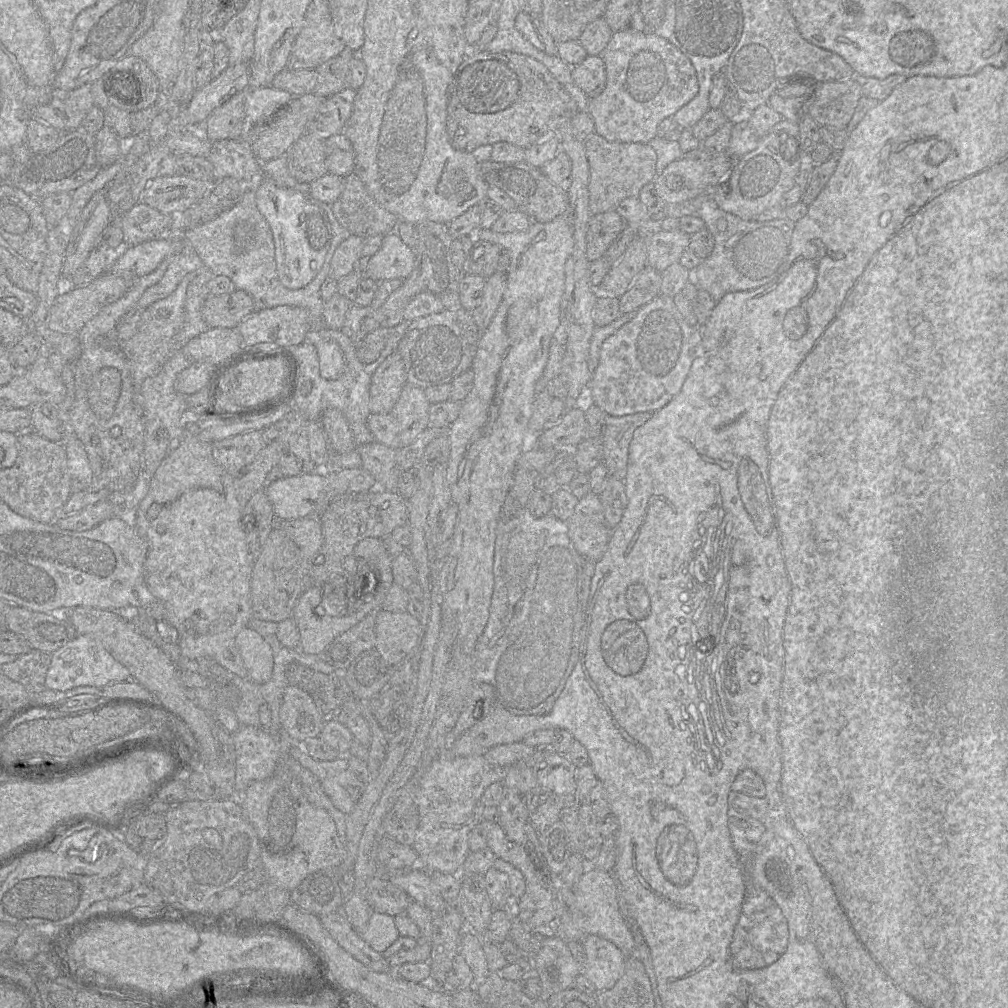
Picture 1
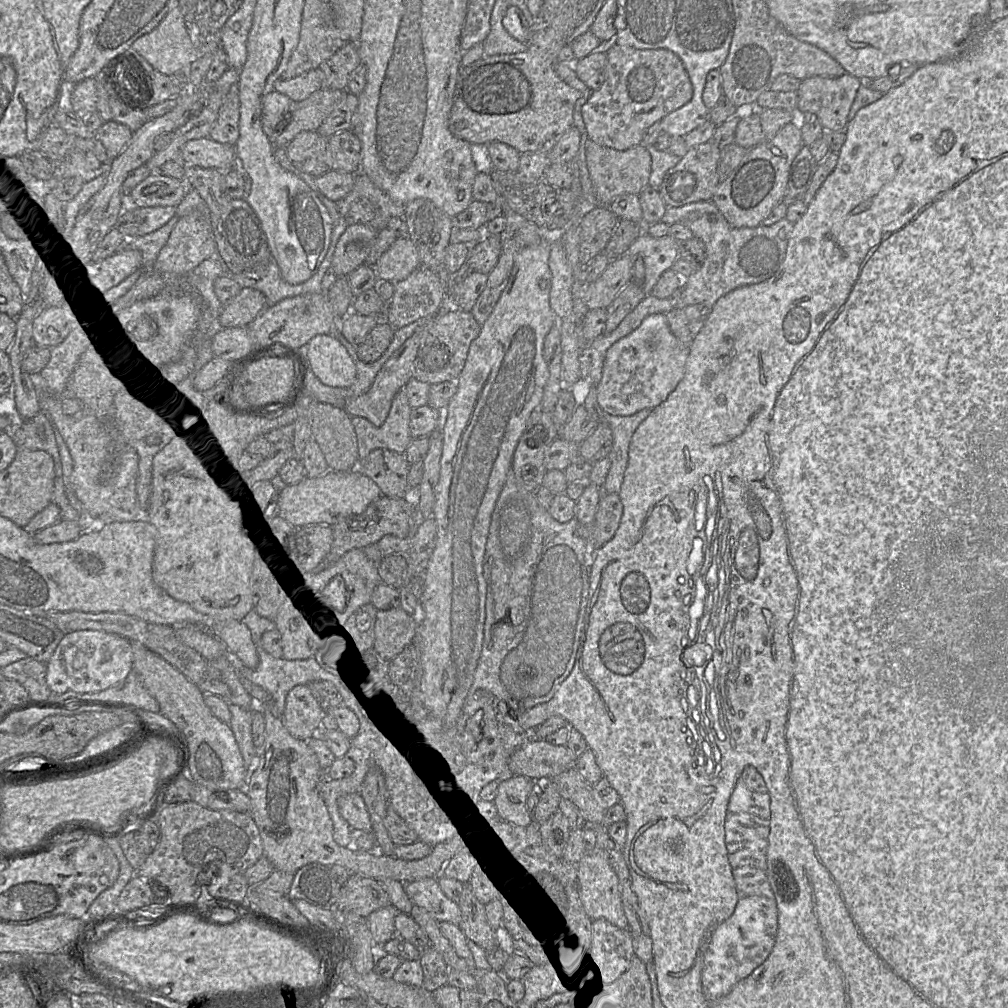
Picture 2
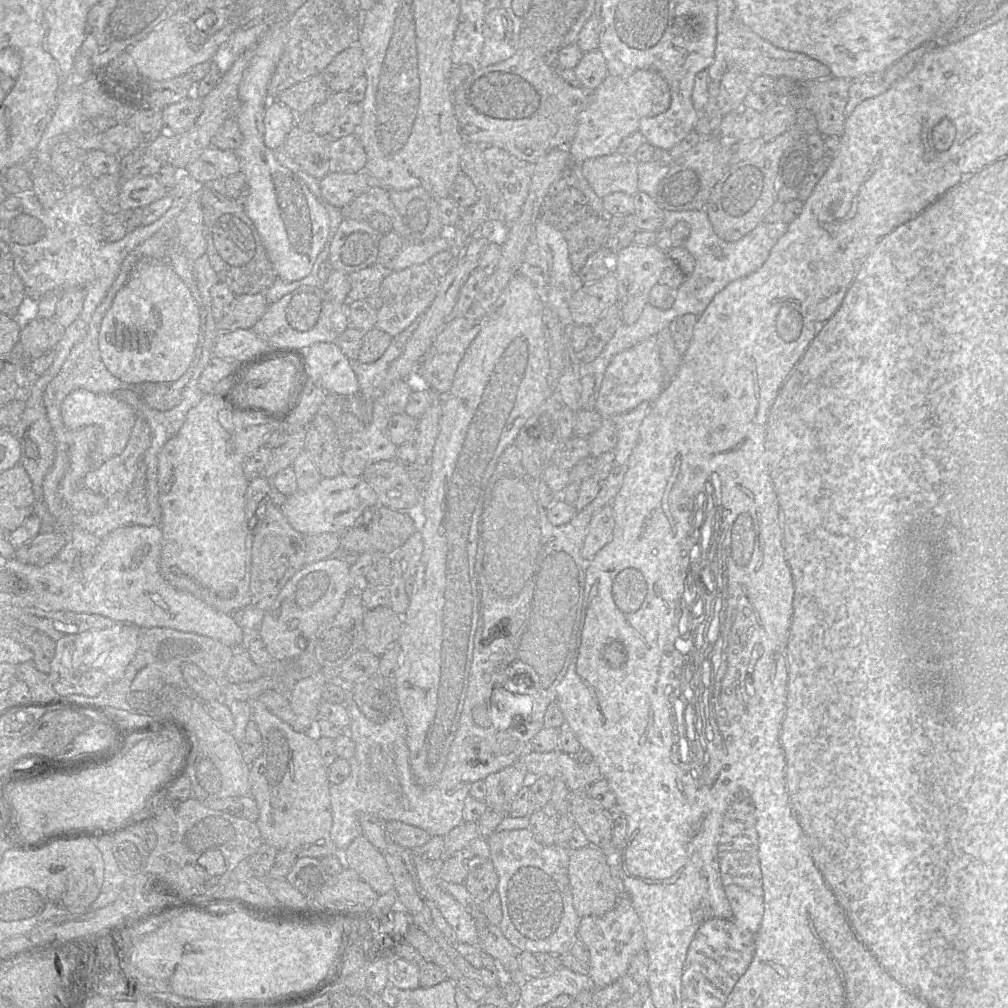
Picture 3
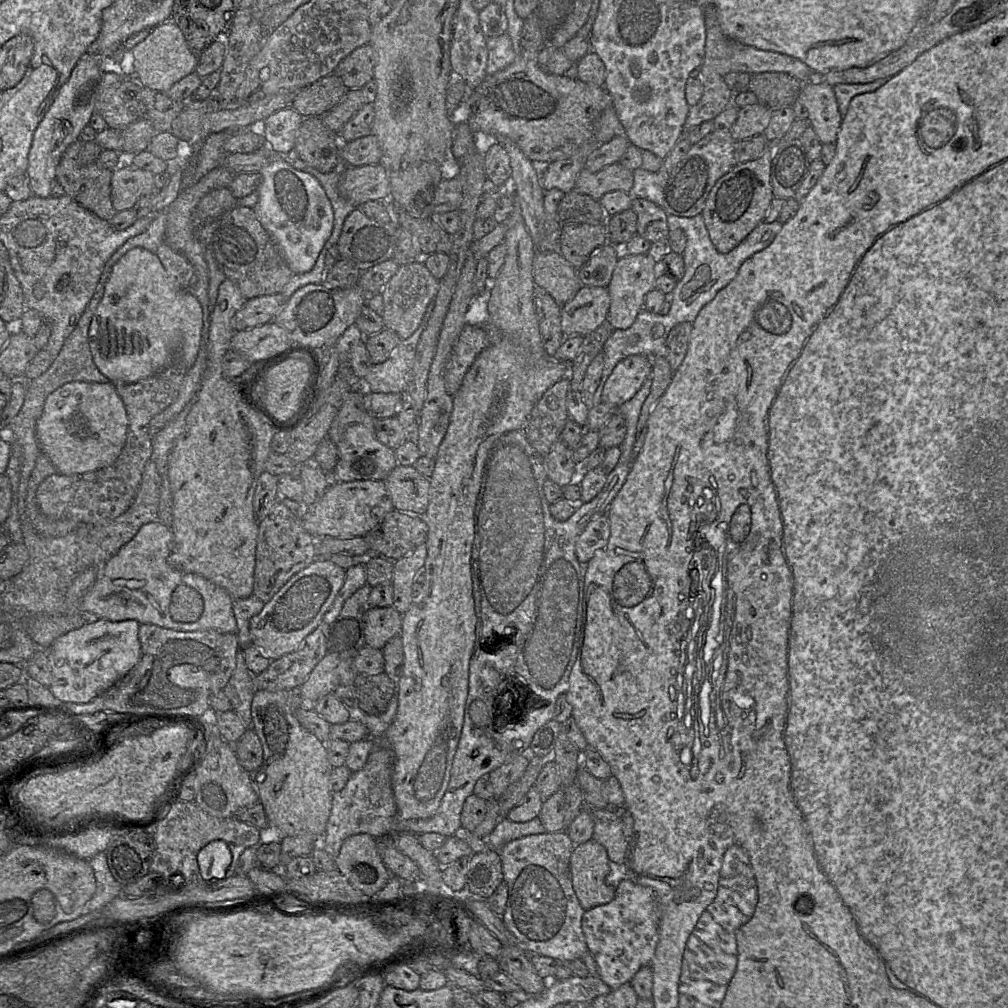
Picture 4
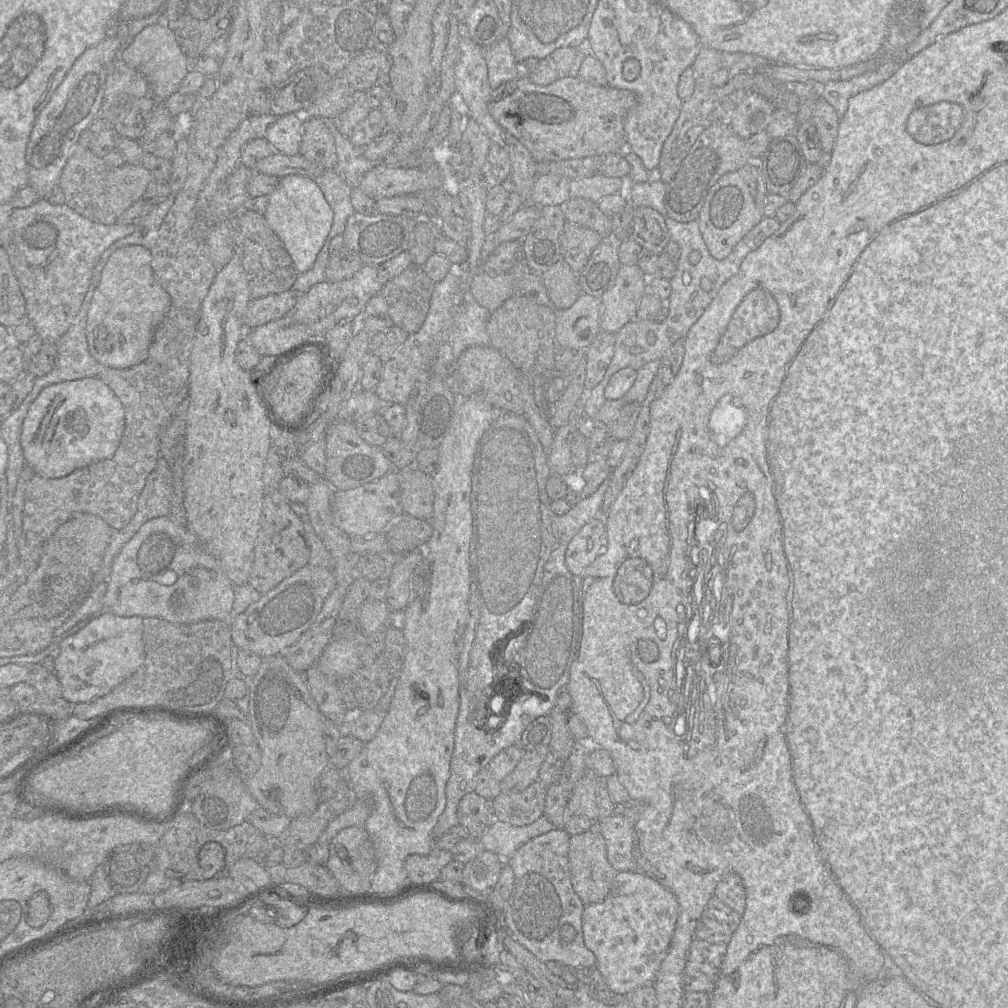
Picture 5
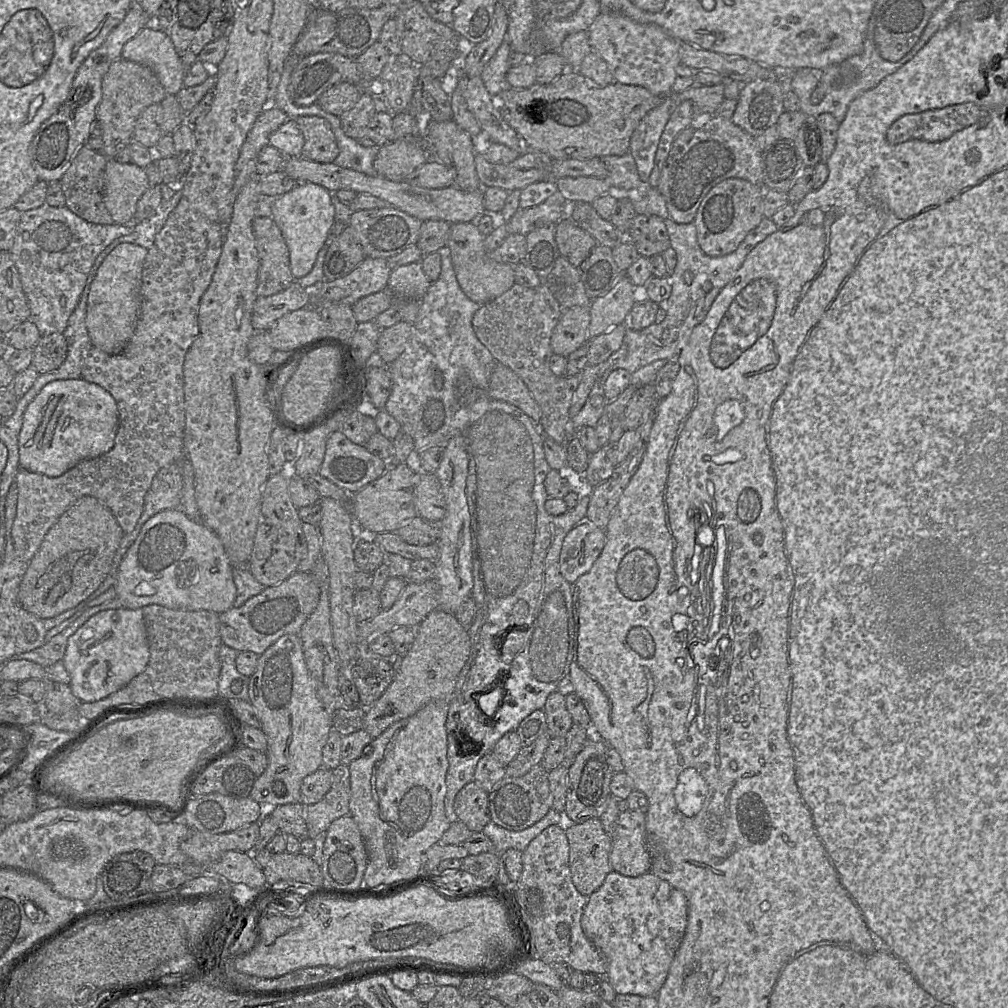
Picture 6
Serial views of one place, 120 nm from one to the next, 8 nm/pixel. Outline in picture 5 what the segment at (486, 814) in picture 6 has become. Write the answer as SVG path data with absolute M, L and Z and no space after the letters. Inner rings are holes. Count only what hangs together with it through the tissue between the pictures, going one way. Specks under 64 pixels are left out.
M475 791L466 794L459 802L457 817L474 839L480 839L489 827L488 800Z

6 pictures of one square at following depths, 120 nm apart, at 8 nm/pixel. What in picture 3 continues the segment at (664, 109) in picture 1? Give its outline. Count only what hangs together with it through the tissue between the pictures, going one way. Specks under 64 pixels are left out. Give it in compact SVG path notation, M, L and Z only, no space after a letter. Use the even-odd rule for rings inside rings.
M640 69L628 77L607 75L595 90L594 98L580 113L578 129L567 146L572 165L581 165L588 159L616 152L621 142L639 129L642 118L666 111L671 102L667 82L654 70Z

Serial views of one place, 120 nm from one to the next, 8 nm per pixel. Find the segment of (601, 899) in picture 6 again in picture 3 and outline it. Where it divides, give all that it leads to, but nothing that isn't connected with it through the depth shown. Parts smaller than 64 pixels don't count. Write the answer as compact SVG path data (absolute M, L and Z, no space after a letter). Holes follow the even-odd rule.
M626 895L619 896L614 908L603 916L582 917L577 937L589 950L588 975L595 989L604 988L624 976L628 971L632 957L645 950L642 922L630 898Z

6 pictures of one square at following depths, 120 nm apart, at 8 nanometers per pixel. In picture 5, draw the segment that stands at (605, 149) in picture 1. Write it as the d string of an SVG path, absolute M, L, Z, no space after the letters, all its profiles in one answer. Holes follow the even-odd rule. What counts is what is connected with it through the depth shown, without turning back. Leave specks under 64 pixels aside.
M595 174L591 177L571 180L569 183L569 197L583 198L598 203L602 198L625 192L631 184L629 177L611 178L601 174Z

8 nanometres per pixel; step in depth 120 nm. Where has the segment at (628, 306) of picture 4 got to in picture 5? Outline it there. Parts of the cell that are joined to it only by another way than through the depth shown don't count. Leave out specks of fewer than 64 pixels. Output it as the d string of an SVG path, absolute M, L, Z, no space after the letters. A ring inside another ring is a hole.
M622 265L613 286L601 296L601 331L616 333L635 318L638 304L648 291L648 278L636 265Z

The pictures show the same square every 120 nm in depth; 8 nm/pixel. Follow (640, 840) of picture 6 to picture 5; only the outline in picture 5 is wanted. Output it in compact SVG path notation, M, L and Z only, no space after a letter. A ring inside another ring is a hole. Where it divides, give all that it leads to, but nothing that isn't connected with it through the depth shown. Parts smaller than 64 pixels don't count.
M616 815L598 822L596 828L606 842L606 857L616 872L635 869L635 825L625 816Z

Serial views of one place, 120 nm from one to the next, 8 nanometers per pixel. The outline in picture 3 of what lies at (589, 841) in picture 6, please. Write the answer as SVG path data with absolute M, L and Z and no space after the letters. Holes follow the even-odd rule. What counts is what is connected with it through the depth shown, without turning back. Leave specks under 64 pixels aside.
M592 845L571 851L568 875L573 895L573 905L580 918L603 916L614 908L618 900L618 894L616 885L610 875L609 857L605 852Z

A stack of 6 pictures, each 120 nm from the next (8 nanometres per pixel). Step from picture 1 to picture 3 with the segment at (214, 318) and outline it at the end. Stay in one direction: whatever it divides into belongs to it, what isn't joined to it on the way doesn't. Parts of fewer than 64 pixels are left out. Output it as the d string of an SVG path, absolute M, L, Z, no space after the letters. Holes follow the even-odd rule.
M263 293L236 296L226 314L217 322L219 334L237 329L252 329L268 307L269 303Z

